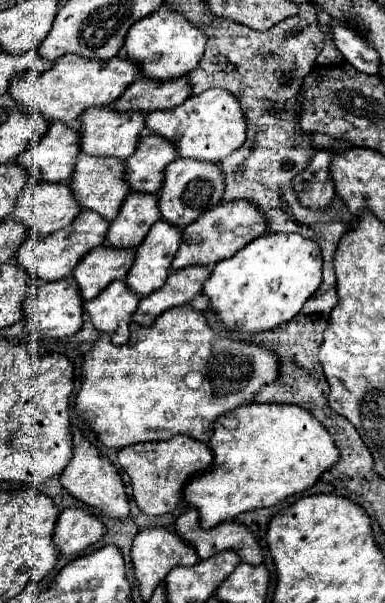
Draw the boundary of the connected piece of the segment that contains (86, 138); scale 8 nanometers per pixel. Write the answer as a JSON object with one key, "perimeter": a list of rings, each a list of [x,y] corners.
{"perimeter":[[[107,104],[105,108],[89,108],[83,112],[81,120],[81,150],[91,156],[115,156],[127,160],[145,132],[145,112],[113,112],[113,104]]]}

